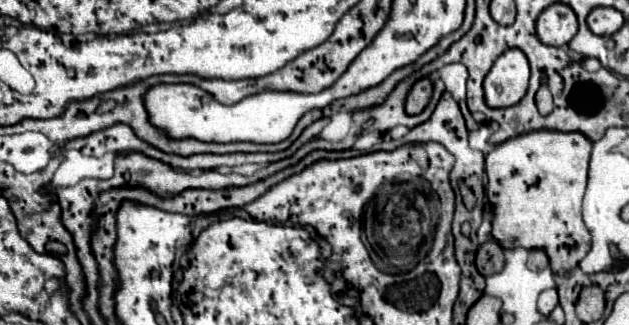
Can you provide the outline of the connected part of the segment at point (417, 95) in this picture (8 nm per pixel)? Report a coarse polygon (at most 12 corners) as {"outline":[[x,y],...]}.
{"outline":[[429,78],[413,84],[405,112],[421,114],[429,104],[433,84]]}

